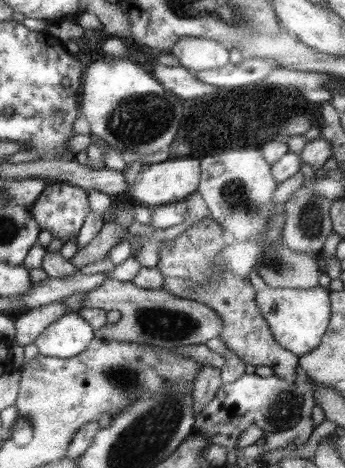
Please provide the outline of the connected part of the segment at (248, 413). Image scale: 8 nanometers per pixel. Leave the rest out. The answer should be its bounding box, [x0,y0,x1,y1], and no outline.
[194,373,303,451]

